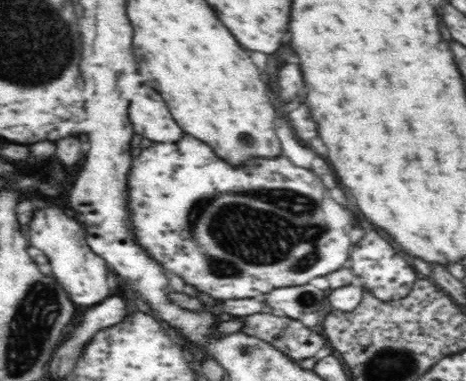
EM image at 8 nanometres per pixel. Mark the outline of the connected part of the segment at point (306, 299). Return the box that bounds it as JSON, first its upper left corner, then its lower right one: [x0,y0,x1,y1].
[264,283,326,320]

